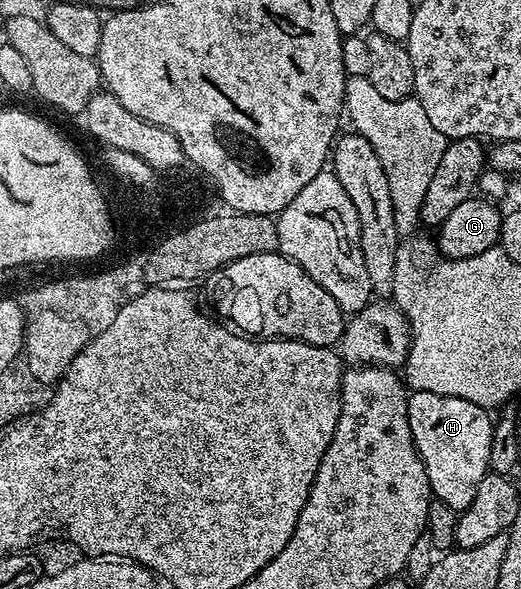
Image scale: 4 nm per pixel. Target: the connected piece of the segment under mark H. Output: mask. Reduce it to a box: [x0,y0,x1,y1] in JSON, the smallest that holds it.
[407,391,495,511]

